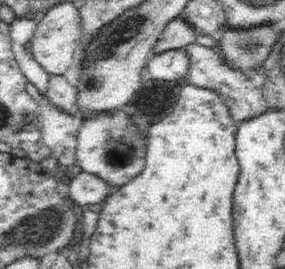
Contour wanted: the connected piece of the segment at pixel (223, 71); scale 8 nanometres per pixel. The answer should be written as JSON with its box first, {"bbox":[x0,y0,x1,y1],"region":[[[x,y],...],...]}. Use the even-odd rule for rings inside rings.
{"bbox":[184,42,269,124],"region":[[[195,42],[185,46],[184,49],[189,55],[190,66],[185,81],[189,82],[189,85],[221,95],[221,101],[229,109],[229,115],[236,124],[243,122],[243,120],[251,120],[251,118],[255,118],[259,114],[265,114],[269,110],[262,91],[256,84],[257,78],[240,70],[235,70],[229,63],[225,63],[212,48],[201,46]]]}

